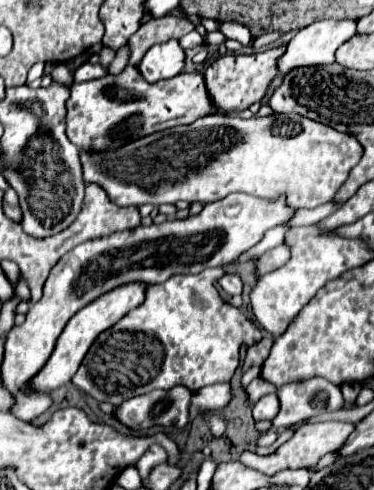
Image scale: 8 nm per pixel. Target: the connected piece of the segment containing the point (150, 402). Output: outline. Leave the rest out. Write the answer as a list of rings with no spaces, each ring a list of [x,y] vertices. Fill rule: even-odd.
[[[175,386],[171,390],[153,390],[149,394],[135,396],[117,406],[115,416],[123,424],[133,428],[183,428],[189,422],[189,398],[191,392],[185,386]]]

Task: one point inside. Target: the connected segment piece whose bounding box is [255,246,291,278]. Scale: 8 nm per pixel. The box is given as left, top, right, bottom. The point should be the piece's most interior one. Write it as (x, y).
(274, 258)

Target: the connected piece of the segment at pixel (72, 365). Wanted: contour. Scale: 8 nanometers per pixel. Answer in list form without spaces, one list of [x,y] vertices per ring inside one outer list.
[[[123,284],[123,286],[115,288],[115,290],[99,296],[95,302],[91,302],[91,306],[85,306],[83,310],[79,310],[79,314],[75,314],[75,318],[71,318],[71,322],[67,324],[67,330],[63,330],[63,334],[59,336],[59,342],[57,342],[51,358],[47,360],[47,364],[31,378],[29,388],[37,390],[37,392],[51,392],[51,390],[61,388],[67,382],[71,382],[73,374],[79,368],[79,362],[87,354],[87,350],[93,344],[93,340],[103,330],[107,330],[117,320],[121,320],[129,310],[139,306],[143,302],[143,298],[145,298],[145,288],[147,286],[143,286],[143,284]]]

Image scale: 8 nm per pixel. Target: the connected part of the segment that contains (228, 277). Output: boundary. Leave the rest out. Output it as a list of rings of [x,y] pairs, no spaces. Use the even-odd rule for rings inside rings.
[[[225,274],[221,280],[219,280],[221,288],[227,290],[229,294],[241,294],[243,292],[243,282],[237,274]]]

